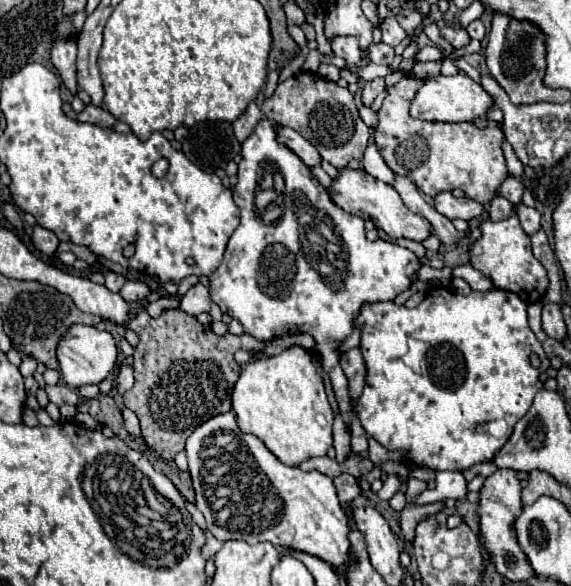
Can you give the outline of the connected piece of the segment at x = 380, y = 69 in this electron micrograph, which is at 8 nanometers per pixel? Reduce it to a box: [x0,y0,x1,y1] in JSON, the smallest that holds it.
[359,64,395,80]

